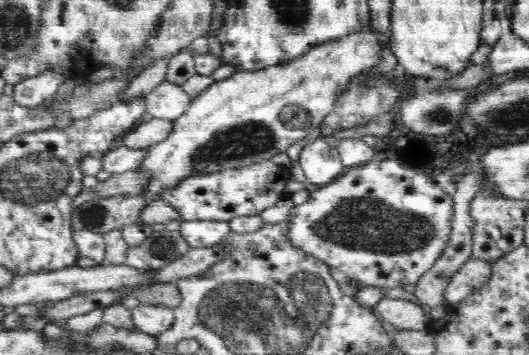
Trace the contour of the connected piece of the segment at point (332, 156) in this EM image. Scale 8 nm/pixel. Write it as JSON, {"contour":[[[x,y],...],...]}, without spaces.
{"contour":[[[319,137],[317,140],[313,140],[309,144],[304,145],[297,161],[307,177],[307,184],[327,185],[347,170],[347,167],[340,159],[338,150],[335,147],[331,147],[323,137]]]}

